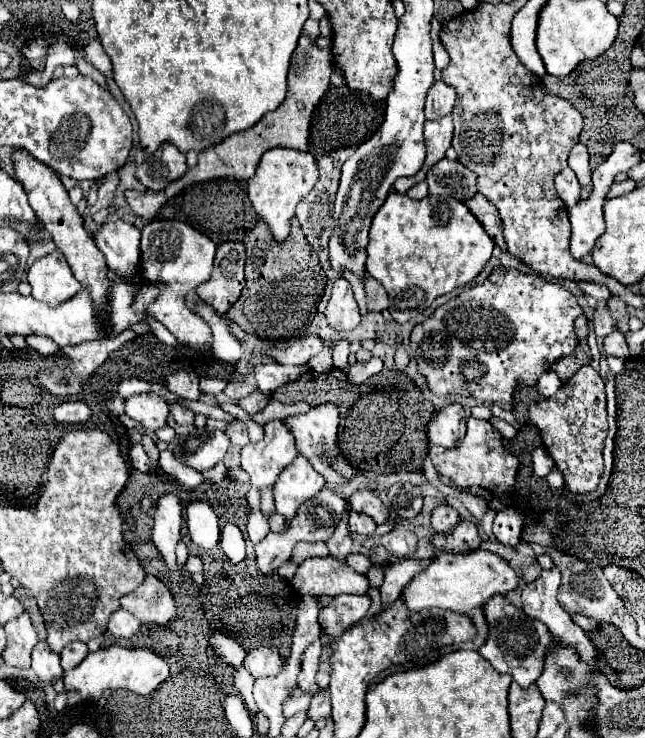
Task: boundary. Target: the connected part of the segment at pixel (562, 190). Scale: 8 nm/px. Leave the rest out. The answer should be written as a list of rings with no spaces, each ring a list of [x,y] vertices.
[[[569,166],[555,176],[555,188],[557,188],[559,198],[565,202],[567,208],[571,208],[571,206],[575,206],[578,203],[581,186],[577,176],[575,176],[575,172]]]

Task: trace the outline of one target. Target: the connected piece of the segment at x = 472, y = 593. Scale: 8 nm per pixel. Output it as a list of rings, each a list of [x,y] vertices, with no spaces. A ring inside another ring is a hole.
[[[475,550],[469,554],[441,554],[427,570],[417,574],[411,584],[403,588],[403,600],[409,610],[421,608],[445,608],[453,612],[469,612],[477,606],[483,606],[491,596],[507,594],[519,588],[519,576],[507,564],[487,550]]]

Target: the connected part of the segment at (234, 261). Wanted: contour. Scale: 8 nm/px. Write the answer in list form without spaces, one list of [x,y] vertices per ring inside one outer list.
[[[223,242],[215,254],[215,268],[205,284],[197,286],[197,296],[211,304],[219,314],[225,314],[239,298],[243,278],[245,246],[243,242]]]

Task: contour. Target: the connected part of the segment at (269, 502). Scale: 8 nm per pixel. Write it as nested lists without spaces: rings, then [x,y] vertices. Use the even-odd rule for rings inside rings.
[[[263,490],[261,492],[261,514],[265,516],[265,518],[271,518],[271,514],[275,512],[275,504],[273,504],[273,494],[271,492],[267,492],[267,490]]]

